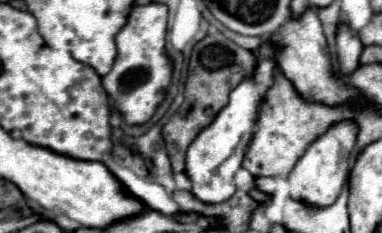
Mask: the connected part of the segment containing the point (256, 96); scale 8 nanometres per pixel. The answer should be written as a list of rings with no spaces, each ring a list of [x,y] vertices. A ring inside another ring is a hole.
[[[262,45],[256,53],[256,67],[250,77],[244,77],[242,83],[230,91],[230,101],[220,109],[216,119],[198,133],[198,137],[190,143],[186,151],[186,175],[192,181],[192,195],[202,203],[222,203],[228,201],[236,187],[232,183],[236,171],[242,165],[244,153],[252,141],[254,127],[258,121],[258,105],[266,99],[270,85],[274,85],[274,69],[278,69],[278,61],[274,61],[274,53],[270,53],[270,45]]]

